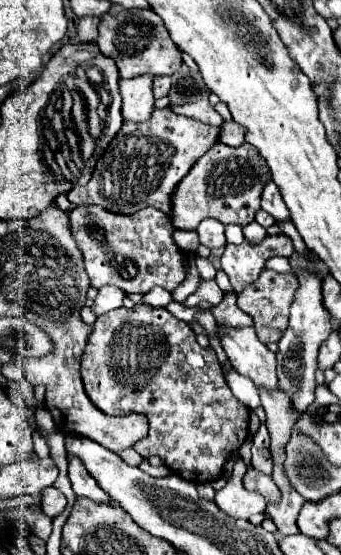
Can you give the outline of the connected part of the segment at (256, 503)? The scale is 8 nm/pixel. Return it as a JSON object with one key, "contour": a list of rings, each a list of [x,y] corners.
{"contour":[[[243,462],[235,464],[231,482],[227,482],[225,488],[221,488],[215,494],[215,504],[221,508],[221,512],[229,514],[231,518],[249,518],[251,514],[265,512],[265,506],[267,506],[263,496],[243,488],[243,482],[241,482],[243,474],[245,474],[245,464]]]}

